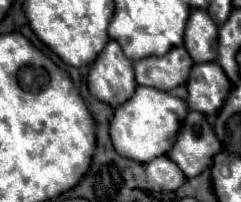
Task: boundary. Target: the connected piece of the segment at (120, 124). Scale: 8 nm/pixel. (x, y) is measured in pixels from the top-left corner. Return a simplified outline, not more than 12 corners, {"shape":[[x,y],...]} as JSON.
{"shape":[[139,86],[115,110],[121,156],[141,164],[167,154],[187,104]]}

